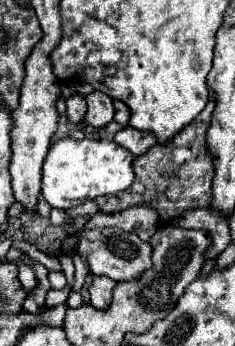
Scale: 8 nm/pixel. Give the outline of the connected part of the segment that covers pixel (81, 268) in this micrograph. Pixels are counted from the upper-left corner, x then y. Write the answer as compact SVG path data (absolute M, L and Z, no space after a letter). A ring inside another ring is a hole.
M73 254L72 260L75 267L76 282L74 282L71 291L80 292L85 283L86 277L88 276L87 273L89 273L89 266L86 260L78 254Z

